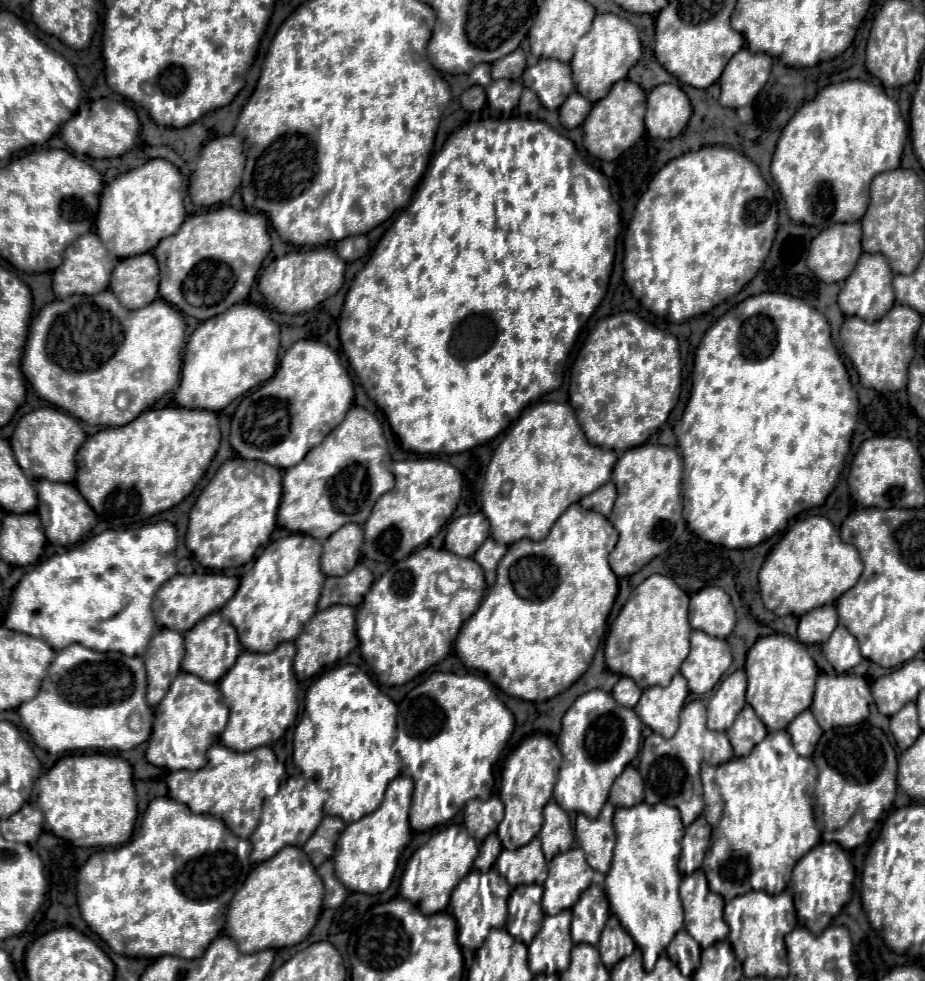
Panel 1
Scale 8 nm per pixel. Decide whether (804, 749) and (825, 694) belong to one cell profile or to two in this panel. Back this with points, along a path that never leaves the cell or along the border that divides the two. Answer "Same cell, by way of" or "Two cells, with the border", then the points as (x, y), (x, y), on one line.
Two cells, with the border (810, 709), (810, 712), (813, 712), (813, 715), (815, 716), (815, 719), (818, 721), (818, 724), (820, 725), (820, 728), (822, 728), (823, 732)

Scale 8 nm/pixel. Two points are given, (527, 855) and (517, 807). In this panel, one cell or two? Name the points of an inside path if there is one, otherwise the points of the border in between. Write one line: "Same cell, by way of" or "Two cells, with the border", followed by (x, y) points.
Two cells, with the border (503, 849), (511, 851), (517, 850), (518, 848), (522, 848), (523, 845), (528, 844), (530, 840), (533, 840), (535, 837), (537, 837)

